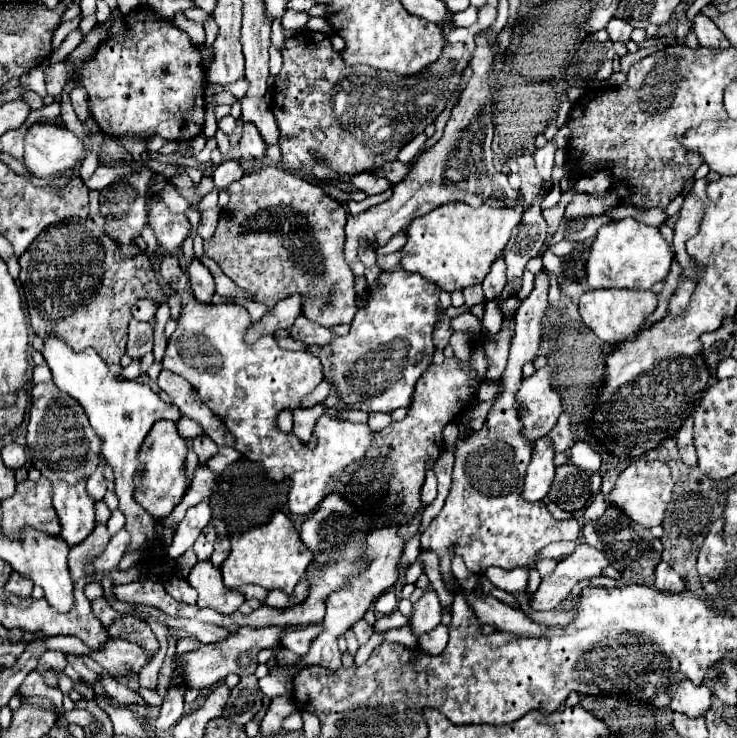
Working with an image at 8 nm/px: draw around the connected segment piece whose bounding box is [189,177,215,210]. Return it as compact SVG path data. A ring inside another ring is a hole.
M205 177L201 180L199 185L197 186L197 192L194 193L194 196L190 200L190 209L197 210L197 204L201 202L201 198L207 194L207 192L211 192L215 188L215 184L210 177Z

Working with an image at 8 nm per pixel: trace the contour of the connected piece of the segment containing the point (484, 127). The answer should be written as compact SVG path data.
M485 36L477 38L477 50L471 60L473 76L467 88L461 94L459 104L453 108L451 118L445 126L441 140L423 152L413 164L411 172L405 180L393 186L393 196L387 202L371 206L361 214L351 214L347 218L347 244L345 244L345 260L349 266L357 260L359 238L367 238L375 246L385 246L387 240L399 230L407 228L411 220L425 216L437 206L447 202L465 202L471 206L493 206L507 208L513 206L519 198L519 192L509 186L507 176L495 176L497 170L493 166L493 102L491 102L491 84L497 80L497 74L503 68L503 58L497 58L497 64L491 66L491 60L497 58L497 44L489 46Z

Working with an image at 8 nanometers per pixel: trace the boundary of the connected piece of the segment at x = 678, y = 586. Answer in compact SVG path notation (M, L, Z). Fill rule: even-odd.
M659 562L659 566L655 568L655 588L659 592L667 592L667 594L677 594L685 590L685 582L683 578L665 562Z

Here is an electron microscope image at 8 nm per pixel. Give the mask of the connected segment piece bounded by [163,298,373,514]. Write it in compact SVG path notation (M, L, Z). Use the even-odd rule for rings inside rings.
M189 298L179 316L179 326L169 338L163 368L191 382L201 400L207 400L207 406L237 438L235 448L245 458L261 462L265 472L277 468L275 474L291 478L289 510L293 514L309 514L325 498L327 480L341 476L353 460L365 456L373 434L367 424L321 416L317 420L317 448L309 450L295 434L279 432L277 414L281 410L299 408L301 398L321 384L323 370L313 354L281 350L273 336L263 336L255 344L245 344L243 336L249 324L249 312L243 306L211 306Z

